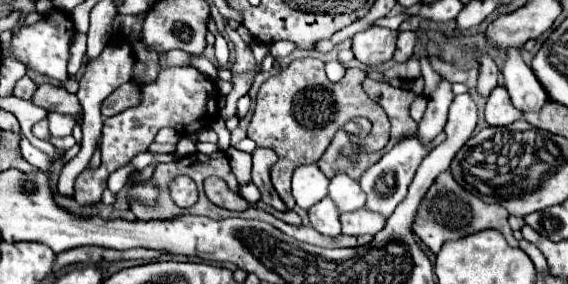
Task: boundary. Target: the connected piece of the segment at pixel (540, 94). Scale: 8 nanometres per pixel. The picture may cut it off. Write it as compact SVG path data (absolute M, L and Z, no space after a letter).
M510 48L506 52L506 64L502 70L504 86L512 98L512 104L522 112L538 112L548 102L548 94L534 76L532 68L524 64L520 52Z

